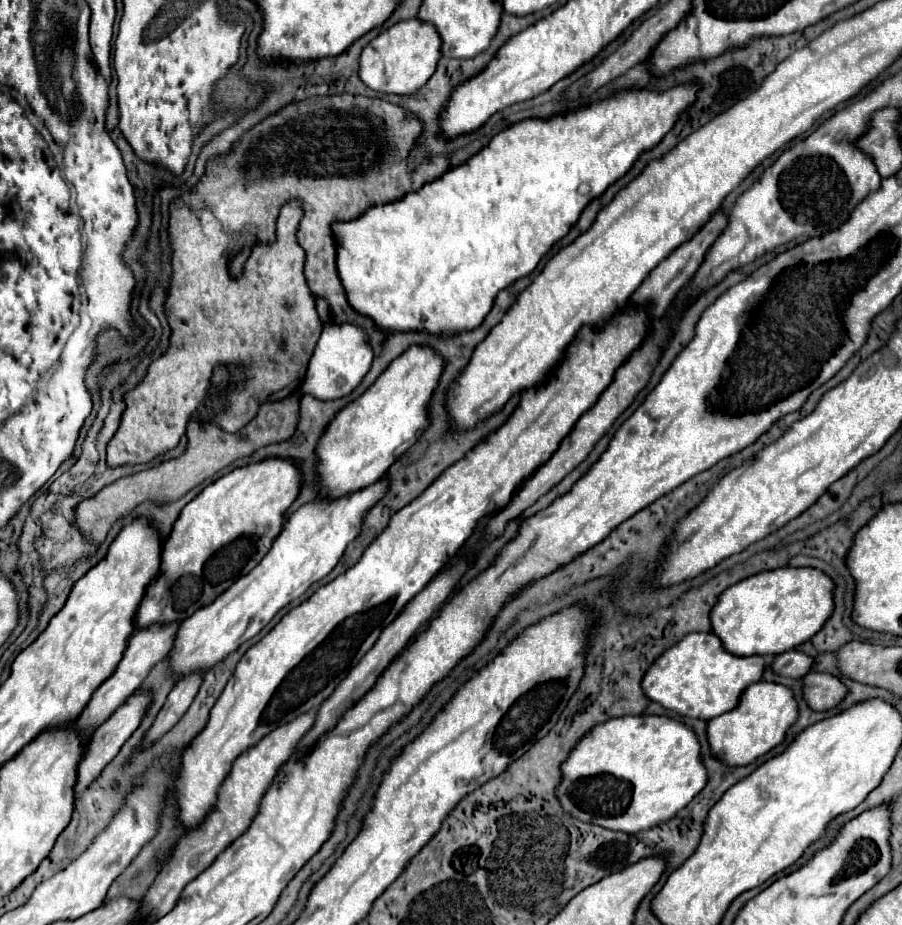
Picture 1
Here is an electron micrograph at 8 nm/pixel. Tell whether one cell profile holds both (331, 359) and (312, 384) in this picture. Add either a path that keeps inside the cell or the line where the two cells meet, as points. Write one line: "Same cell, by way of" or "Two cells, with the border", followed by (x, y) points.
Same cell, by way of (320, 365)

